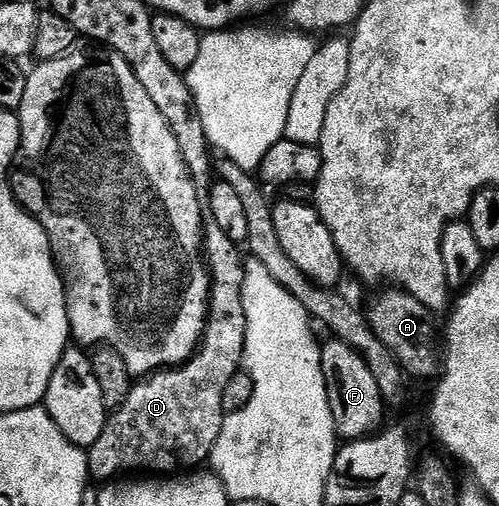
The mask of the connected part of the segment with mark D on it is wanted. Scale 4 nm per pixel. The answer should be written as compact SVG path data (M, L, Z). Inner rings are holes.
M209 226L204 232L204 258L208 274L210 276L210 294L208 297L208 326L204 328L204 337L200 341L199 347L196 348L196 354L186 363L181 363L179 367L170 367L163 371L155 371L154 374L141 378L139 382L133 386L132 392L126 397L126 401L121 407L115 408L109 414L106 429L102 429L102 437L98 437L98 441L94 441L94 445L87 448L88 457L88 474L93 480L104 479L103 481L112 481L123 471L156 471L157 476L164 477L169 473L179 472L181 469L196 469L199 463L207 464L212 457L212 450L218 441L218 433L222 433L222 425L224 424L225 413L222 407L223 390L230 383L230 379L234 378L241 370L244 362L244 346L246 345L246 309L242 301L242 285L244 284L244 260L245 256L240 255L241 248L234 241L230 241L230 237L226 237L226 233L222 233L222 229Z

